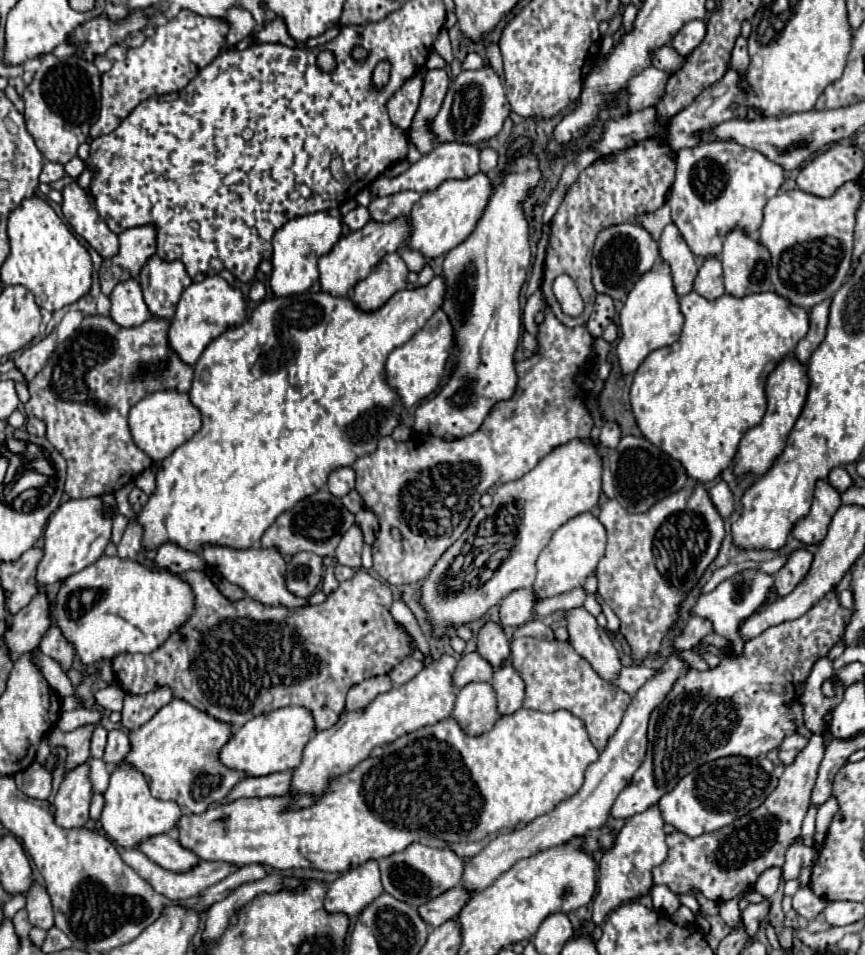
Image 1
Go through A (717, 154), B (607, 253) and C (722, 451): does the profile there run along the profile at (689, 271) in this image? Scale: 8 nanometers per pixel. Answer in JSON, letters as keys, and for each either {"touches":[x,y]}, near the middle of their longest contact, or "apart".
{"A":{"touches":[685,240]},"B":{"touches":[658,251]},"C":{"touches":[686,294]}}

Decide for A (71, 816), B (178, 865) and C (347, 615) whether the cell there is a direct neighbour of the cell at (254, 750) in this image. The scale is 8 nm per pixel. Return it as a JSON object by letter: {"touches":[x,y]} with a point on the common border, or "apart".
{"A":"apart","B":"apart","C":{"touches":[281,708]}}

